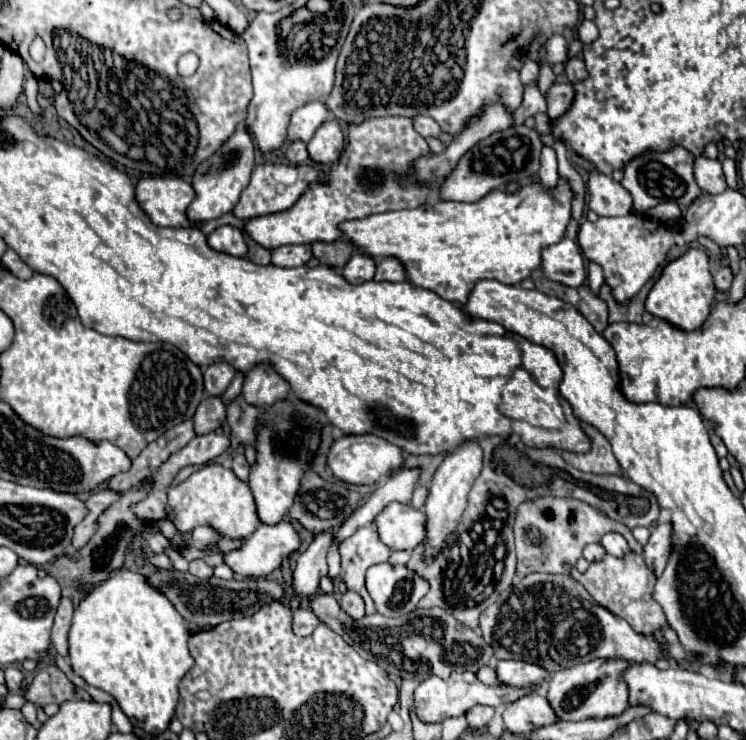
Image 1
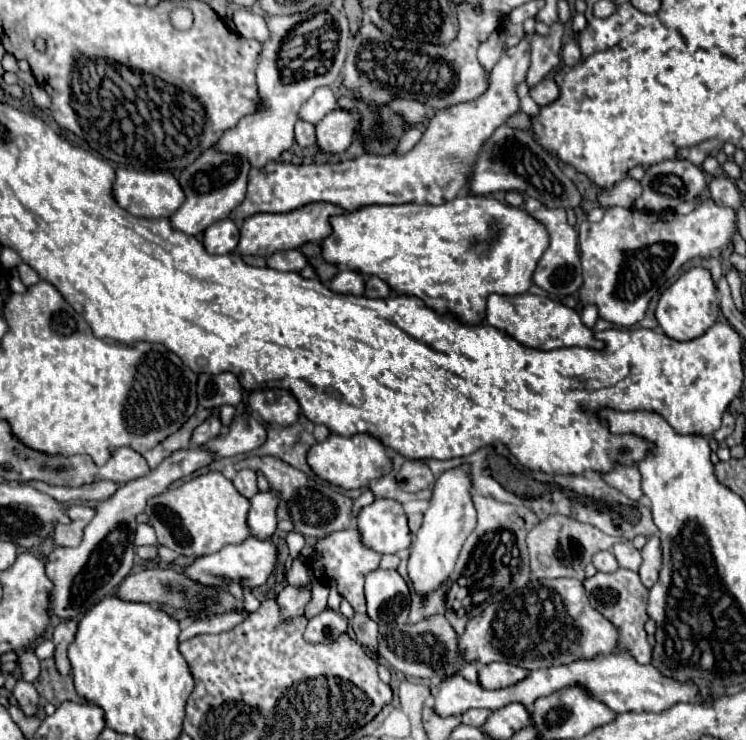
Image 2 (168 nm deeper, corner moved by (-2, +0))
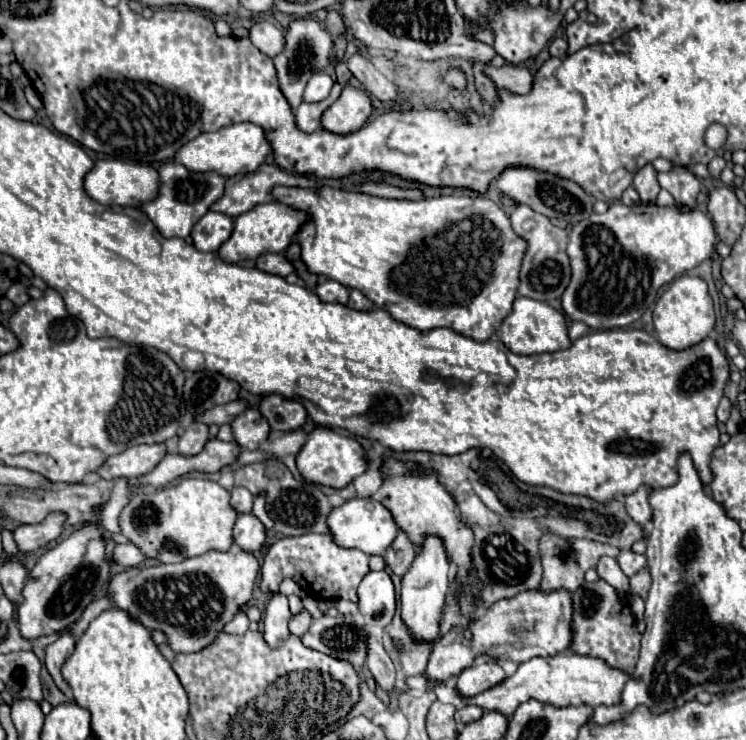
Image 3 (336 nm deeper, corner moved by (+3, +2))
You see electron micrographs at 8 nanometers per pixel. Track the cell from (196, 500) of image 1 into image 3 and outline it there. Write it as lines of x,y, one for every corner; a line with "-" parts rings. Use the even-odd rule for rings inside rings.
188,478
182,480
178,486
154,490
154,492
138,492
130,498
128,506
120,514
120,526
122,534
130,538
132,544
136,544
146,556
158,558
160,562
182,562
186,558
200,556
208,552
210,548
214,550
230,550
234,546
232,538
232,528
236,522
238,512
230,504
230,492
224,490
220,484
204,478

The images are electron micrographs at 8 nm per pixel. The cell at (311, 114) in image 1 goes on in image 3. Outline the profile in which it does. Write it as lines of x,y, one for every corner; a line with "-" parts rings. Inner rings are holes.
318,72
310,78
308,86
306,86
306,92
304,92
304,102
322,102
328,98
330,94
330,88
332,88
332,78
324,72

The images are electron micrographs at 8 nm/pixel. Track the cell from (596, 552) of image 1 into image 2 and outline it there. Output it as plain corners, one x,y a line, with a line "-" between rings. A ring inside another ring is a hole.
597,552
595,556
593,556
593,564
595,564
595,568
599,570
599,572
615,572
617,568
619,568
619,564
617,564
617,560
615,560
615,556
611,554
611,552

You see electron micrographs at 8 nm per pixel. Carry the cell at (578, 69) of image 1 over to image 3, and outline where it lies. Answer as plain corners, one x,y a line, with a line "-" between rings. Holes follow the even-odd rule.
554,38
550,44
550,54
556,58
566,58
568,54
568,42
564,38

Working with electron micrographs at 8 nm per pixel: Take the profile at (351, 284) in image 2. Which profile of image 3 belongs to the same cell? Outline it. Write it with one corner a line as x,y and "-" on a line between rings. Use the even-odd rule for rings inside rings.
330,278
320,280
316,292
318,292
320,300
324,300
324,302
340,302
340,304
346,304
348,298
350,298
350,290
344,284
340,284
336,280
330,280

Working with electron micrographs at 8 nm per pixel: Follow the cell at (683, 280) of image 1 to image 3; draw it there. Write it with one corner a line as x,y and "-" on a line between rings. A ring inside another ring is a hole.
694,276
676,278
668,286
668,290
660,296
654,308
654,328
656,328
658,340
672,350
690,348
700,340
704,340
712,332
714,322
716,322
714,304
708,294
708,286
702,278
694,278

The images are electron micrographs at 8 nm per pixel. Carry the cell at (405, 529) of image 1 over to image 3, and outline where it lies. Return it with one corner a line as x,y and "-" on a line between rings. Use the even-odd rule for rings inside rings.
374,498
346,500
342,506
334,508
334,512
330,512
328,528
330,528
330,534
334,536
336,544
340,544
344,548
358,548
370,556
384,554
386,548
394,542
394,538
398,534
398,526
396,526
390,510

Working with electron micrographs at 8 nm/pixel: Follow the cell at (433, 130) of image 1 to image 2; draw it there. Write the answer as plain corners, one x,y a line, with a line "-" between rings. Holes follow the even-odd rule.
407,98
389,102
389,108
407,122
423,122
427,118
427,108
421,102
411,102

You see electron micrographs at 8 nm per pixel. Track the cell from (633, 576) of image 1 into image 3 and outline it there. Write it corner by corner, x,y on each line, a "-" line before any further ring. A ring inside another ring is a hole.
598,578
596,582
584,582
576,592
574,600
574,644
572,650
584,656
598,656
616,668
632,674
640,654
640,634
636,622
626,606
626,600
612,588
606,580

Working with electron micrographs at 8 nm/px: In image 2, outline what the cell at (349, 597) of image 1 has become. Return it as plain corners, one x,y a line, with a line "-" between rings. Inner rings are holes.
355,614
355,618
351,620
351,628
355,632
355,638
359,644
363,644
367,648
367,652
375,658
375,646
377,644
377,624
367,616
367,614

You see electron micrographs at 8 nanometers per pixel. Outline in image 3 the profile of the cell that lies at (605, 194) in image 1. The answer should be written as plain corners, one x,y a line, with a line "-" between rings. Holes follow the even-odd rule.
646,164
644,168
640,168
634,174
632,186
640,194
642,202
654,202
656,196
658,196
658,192
660,192
660,186
658,186
658,180
656,180
656,170
650,164

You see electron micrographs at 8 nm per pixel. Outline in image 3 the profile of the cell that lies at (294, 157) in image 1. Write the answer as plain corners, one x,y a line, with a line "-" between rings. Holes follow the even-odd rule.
334,84
334,88
331,89
330,96
322,102
316,102
316,104
306,104
302,102
296,110
296,126
302,130
302,132
316,132
320,130
320,116
322,112
332,104
336,102
336,98
340,96
340,84

